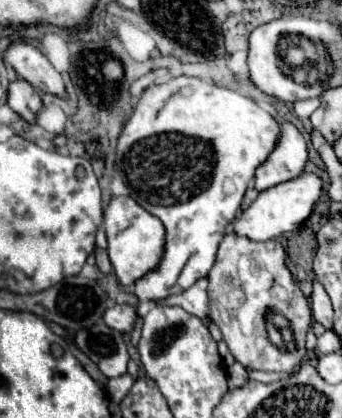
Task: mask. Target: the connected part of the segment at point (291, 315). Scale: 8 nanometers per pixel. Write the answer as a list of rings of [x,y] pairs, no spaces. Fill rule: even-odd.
[[[227,233],[219,243],[215,265],[209,271],[209,317],[221,329],[225,343],[233,357],[251,369],[263,371],[291,371],[303,361],[305,335],[311,325],[311,309],[301,293],[299,285],[293,281],[291,271],[285,265],[285,249],[277,239],[271,241],[251,241],[237,233]],[[273,309],[285,315],[291,323],[295,335],[295,351],[277,349],[265,331],[265,313]]]

